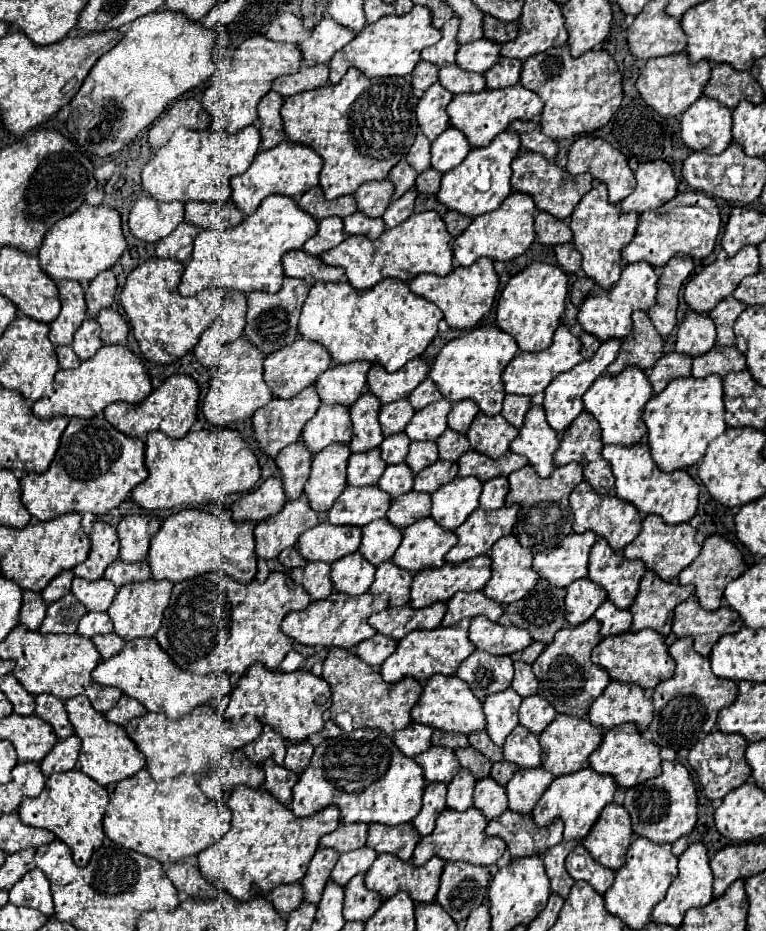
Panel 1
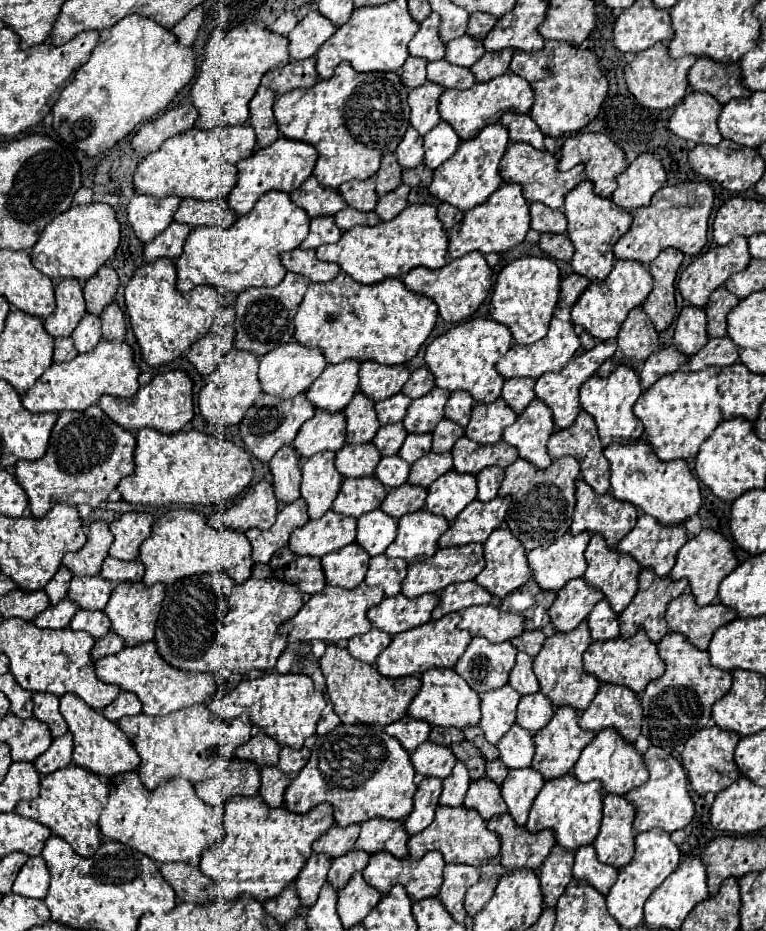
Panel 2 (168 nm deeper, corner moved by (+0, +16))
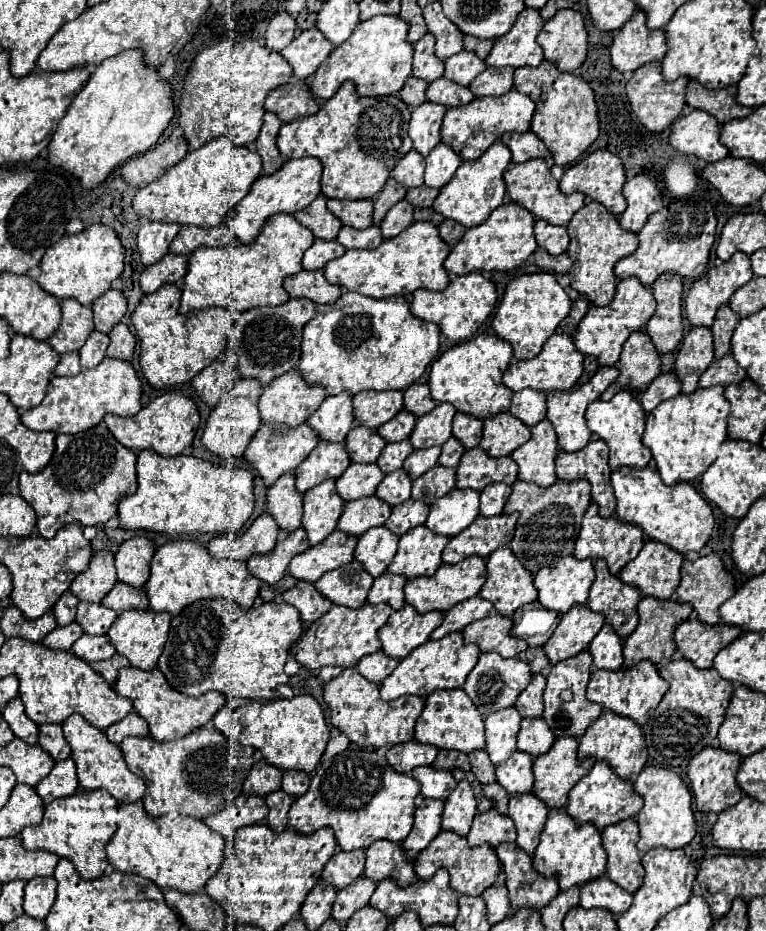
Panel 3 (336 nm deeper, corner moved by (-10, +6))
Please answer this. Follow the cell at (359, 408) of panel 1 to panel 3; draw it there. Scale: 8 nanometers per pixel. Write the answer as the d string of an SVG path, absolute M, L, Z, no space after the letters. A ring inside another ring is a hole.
M354 424L354 428L348 432L346 446L352 462L368 464L378 460L382 448L386 446L386 440L378 434L378 430L372 430L364 424Z

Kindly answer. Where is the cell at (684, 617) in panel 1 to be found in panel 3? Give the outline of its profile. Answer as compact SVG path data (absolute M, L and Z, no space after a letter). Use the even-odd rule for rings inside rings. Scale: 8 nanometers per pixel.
M690 618L676 628L674 642L686 660L694 662L698 668L710 668L714 656L738 638L740 632L738 626L722 622L708 626L698 618Z

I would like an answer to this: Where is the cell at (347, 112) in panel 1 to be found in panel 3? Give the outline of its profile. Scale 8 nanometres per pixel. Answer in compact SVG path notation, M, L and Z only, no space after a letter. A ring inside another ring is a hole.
M348 80L316 114L282 124L278 148L286 158L320 158L324 166L322 194L326 198L372 198L384 188L398 160L412 150L408 122L410 110L400 96L360 96L354 82Z

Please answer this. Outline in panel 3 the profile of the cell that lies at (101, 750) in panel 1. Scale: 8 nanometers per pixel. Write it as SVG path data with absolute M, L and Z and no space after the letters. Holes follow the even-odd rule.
M72 714L64 720L62 724L64 728L64 736L68 740L68 744L72 746L72 758L78 766L78 782L82 790L98 790L104 788L108 790L118 802L134 802L140 800L146 792L144 782L140 780L140 776L132 774L124 762L124 754L122 748L114 742L108 742L106 734L92 726L90 722L86 722L80 714Z

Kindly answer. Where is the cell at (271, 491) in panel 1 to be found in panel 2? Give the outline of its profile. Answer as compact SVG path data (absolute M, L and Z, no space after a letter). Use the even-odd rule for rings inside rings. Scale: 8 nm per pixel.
M260 482L252 486L252 490L246 492L242 500L238 500L234 506L230 506L226 512L216 514L210 518L210 524L218 530L230 528L246 532L250 528L268 530L276 520L278 502L272 492L270 482Z

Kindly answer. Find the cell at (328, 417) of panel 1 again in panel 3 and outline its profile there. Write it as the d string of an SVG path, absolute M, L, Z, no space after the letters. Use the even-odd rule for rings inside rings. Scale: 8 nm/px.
M320 440L310 456L296 468L296 488L306 492L324 482L324 478L338 478L350 466L350 462L352 460L344 442Z

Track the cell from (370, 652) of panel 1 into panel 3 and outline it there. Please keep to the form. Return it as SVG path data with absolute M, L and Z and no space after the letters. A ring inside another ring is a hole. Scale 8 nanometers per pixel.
M378 650L376 654L368 654L364 656L360 662L358 662L358 672L374 682L374 684L380 684L394 668L396 668L398 660L396 658L390 658L388 654L384 654L382 650Z

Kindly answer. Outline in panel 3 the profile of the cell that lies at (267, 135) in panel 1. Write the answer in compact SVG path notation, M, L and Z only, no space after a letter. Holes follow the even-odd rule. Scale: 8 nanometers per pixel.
M270 112L264 114L264 124L262 124L260 136L256 140L256 150L262 156L262 174L274 174L284 162L284 158L276 146L280 126L282 126L282 120L276 114L270 114Z

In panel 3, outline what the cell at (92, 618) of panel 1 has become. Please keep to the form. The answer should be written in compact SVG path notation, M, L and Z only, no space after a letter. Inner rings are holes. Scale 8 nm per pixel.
M82 634L72 646L72 654L76 654L78 658L92 664L98 660L112 658L116 654L116 650L114 650L114 644L110 642L110 638L106 634L100 634L100 636Z

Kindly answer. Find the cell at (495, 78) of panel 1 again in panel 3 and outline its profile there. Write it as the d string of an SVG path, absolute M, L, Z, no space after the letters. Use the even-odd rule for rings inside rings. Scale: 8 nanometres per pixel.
M486 68L478 78L468 86L474 96L502 96L510 92L514 86L514 68Z

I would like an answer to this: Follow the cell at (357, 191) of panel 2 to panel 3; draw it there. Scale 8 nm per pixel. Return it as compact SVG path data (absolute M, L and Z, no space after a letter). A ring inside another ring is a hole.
M328 200L328 210L346 226L354 226L358 230L372 226L372 200Z

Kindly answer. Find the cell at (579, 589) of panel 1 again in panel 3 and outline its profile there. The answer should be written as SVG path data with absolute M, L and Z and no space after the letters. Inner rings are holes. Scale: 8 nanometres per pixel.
M586 604L572 606L572 610L568 610L568 614L564 614L558 622L550 640L544 644L550 664L556 664L586 650L604 622L604 614L588 610Z

